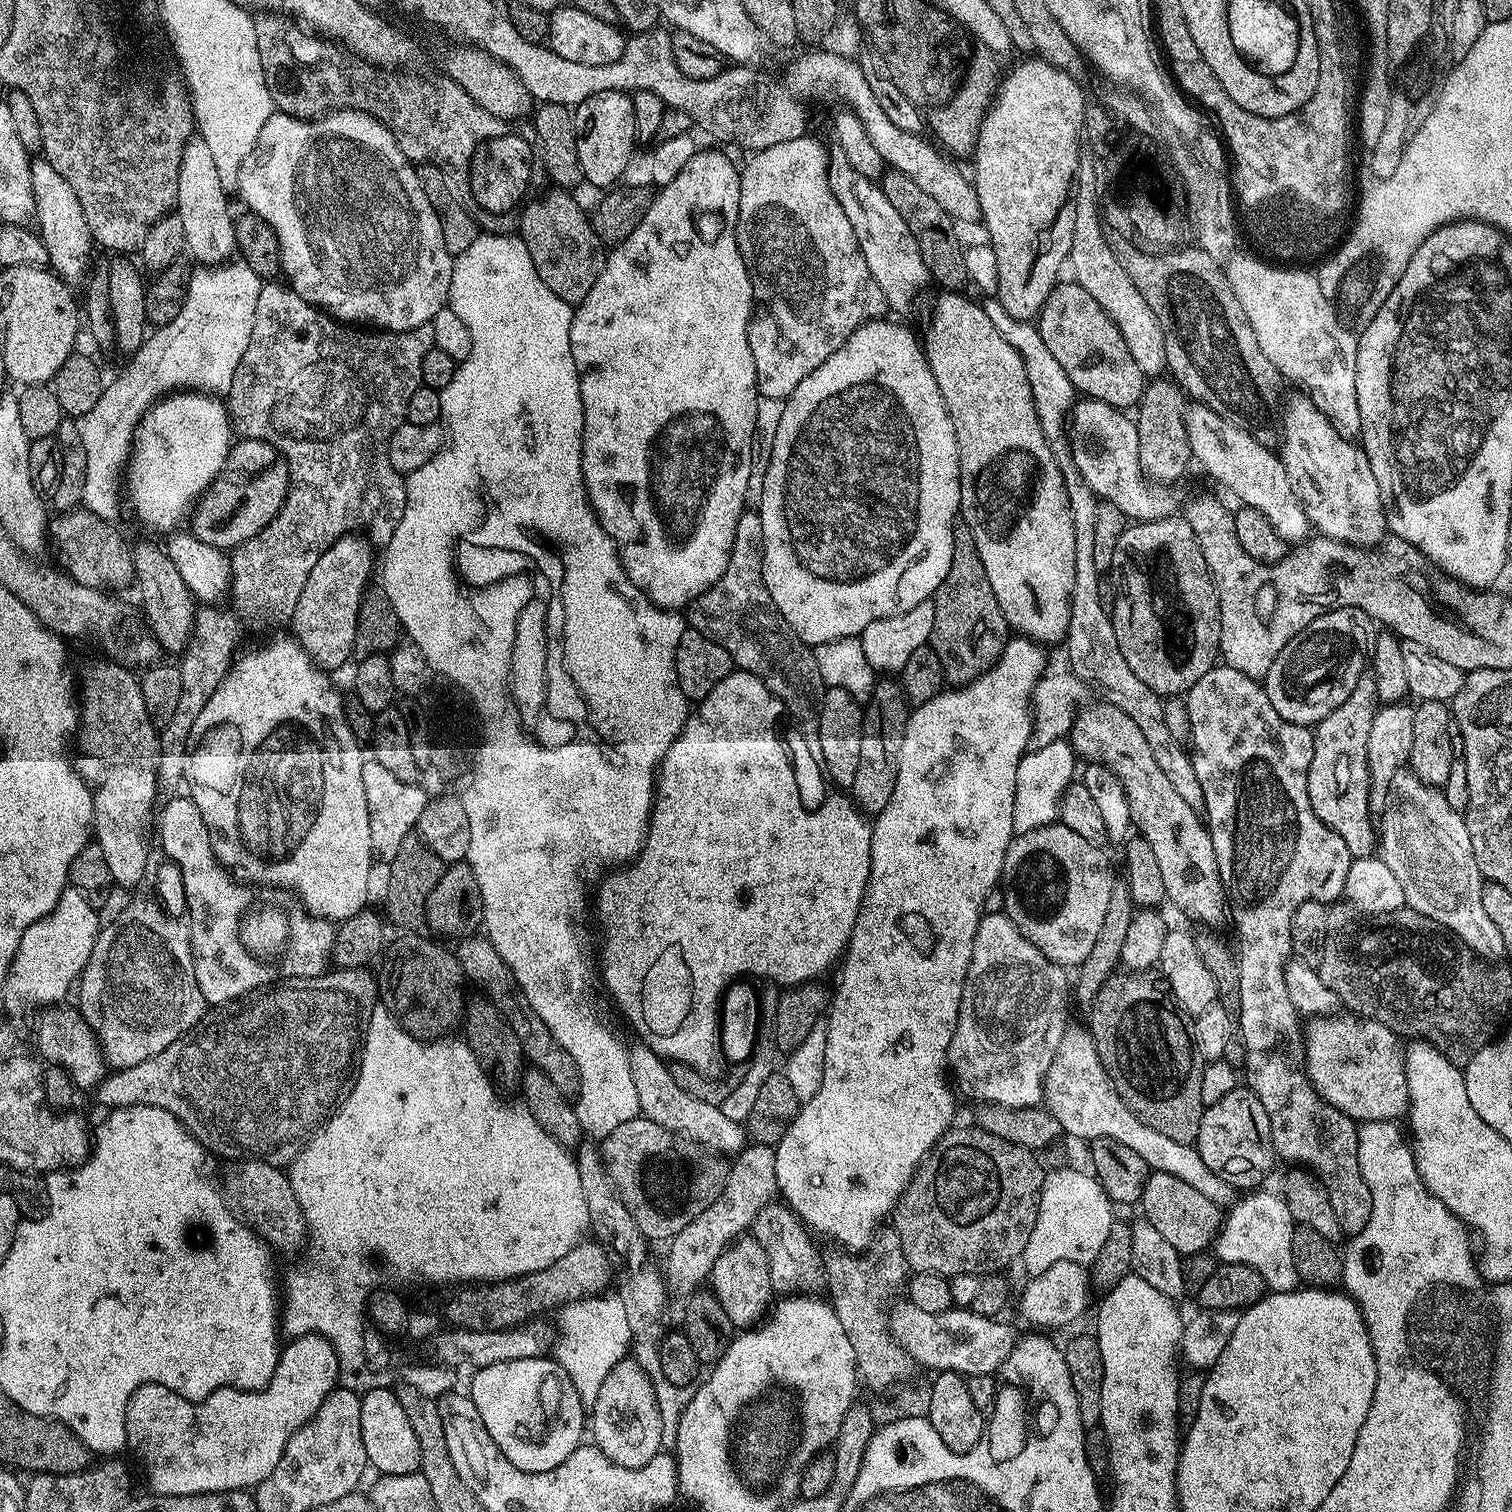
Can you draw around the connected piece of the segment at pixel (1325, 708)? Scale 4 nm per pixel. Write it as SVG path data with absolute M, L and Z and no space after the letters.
M1357 608L1330 610L1314 618L1314 622L1306 626L1306 630L1302 630L1297 636L1290 638L1286 646L1282 646L1278 658L1274 658L1274 666L1270 666L1270 670L1264 675L1262 683L1270 698L1270 706L1274 706L1274 710L1278 710L1278 714L1282 714L1286 722L1305 726L1319 724L1322 718L1326 718L1326 714L1330 714L1330 710L1338 710L1338 706L1342 706L1342 702L1350 698L1354 682L1358 682L1358 678L1369 667L1373 639L1374 621Z

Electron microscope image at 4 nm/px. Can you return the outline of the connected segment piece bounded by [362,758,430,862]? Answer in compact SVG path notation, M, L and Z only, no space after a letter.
M375 758L364 761L362 788L366 790L366 806L370 814L370 842L373 853L379 859L381 856L384 862L392 861L398 854L402 842L409 839L419 825L422 810L428 808L429 793L424 793L420 787L419 783L411 784L394 778L394 774L390 774L390 770L385 770Z

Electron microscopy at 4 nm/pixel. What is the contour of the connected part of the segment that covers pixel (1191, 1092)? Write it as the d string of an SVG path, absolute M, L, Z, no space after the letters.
M1155 971L1126 974L1125 977L1120 975L1113 974L1109 978L1090 1006L1089 1012L1092 1013L1088 1016L1086 1028L1092 1034L1098 1058L1122 1102L1143 1124L1158 1130L1158 1134L1166 1134L1170 1142L1195 1145L1206 1106L1202 1102L1200 1068L1196 1049L1192 1047L1189 1025L1186 1020L1184 1024L1185 1017L1178 1011L1168 985Z

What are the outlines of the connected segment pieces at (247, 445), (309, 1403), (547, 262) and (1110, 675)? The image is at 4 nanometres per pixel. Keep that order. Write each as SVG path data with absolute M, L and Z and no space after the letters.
M237 439L223 470L194 509L190 520L191 535L215 548L239 548L282 510L289 483L288 462L273 444L267 444L265 440Z
M309 1334L307 1336L295 1337L292 1345L289 1348L287 1345L281 1351L280 1361L276 1364L276 1369L270 1378L270 1382L264 1388L255 1390L230 1387L219 1388L218 1391L211 1392L204 1400L187 1400L185 1396L181 1396L180 1393L170 1390L161 1384L142 1384L128 1398L128 1409L126 1410L127 1447L129 1449L133 1448L136 1451L137 1458L144 1463L144 1468L148 1471L148 1484L152 1487L149 1489L157 1496L189 1496L190 1494L202 1494L203 1492L252 1490L255 1489L257 1484L260 1484L266 1478L270 1478L274 1466L278 1466L278 1458L282 1458L282 1454L286 1450L286 1442L290 1442L290 1438L316 1415L316 1411L322 1406L322 1402L326 1402L326 1398L332 1393L332 1389L337 1387L340 1379L340 1360L336 1357L334 1346L325 1336Z
M552 190L537 204L529 203L518 221L518 235L526 250L530 250L530 258L534 258L538 278L542 278L542 282L546 282L548 289L558 294L558 298L578 306L602 274L606 248L592 228L589 213L584 213L572 196L575 195L568 190Z
M1063 465L1061 472L1064 484L1067 486L1068 505L1071 508L1071 520L1074 524L1074 564L1073 590L1070 602L1070 626L1066 637L1068 644L1067 667L1085 684L1093 689L1104 691L1103 699L1107 703L1118 706L1122 714L1126 714L1142 730L1146 743L1150 746L1159 768L1170 778L1174 790L1196 806L1201 803L1200 787L1196 781L1192 759L1181 741L1174 734L1170 734L1166 726L1164 714L1164 700L1130 666L1126 666L1126 658L1122 658L1122 650L1118 650L1118 638L1114 634L1112 617L1106 604L1100 601L1100 580L1102 573L1094 566L1095 515L1098 500L1089 490L1088 485L1079 479L1079 472L1071 465Z

